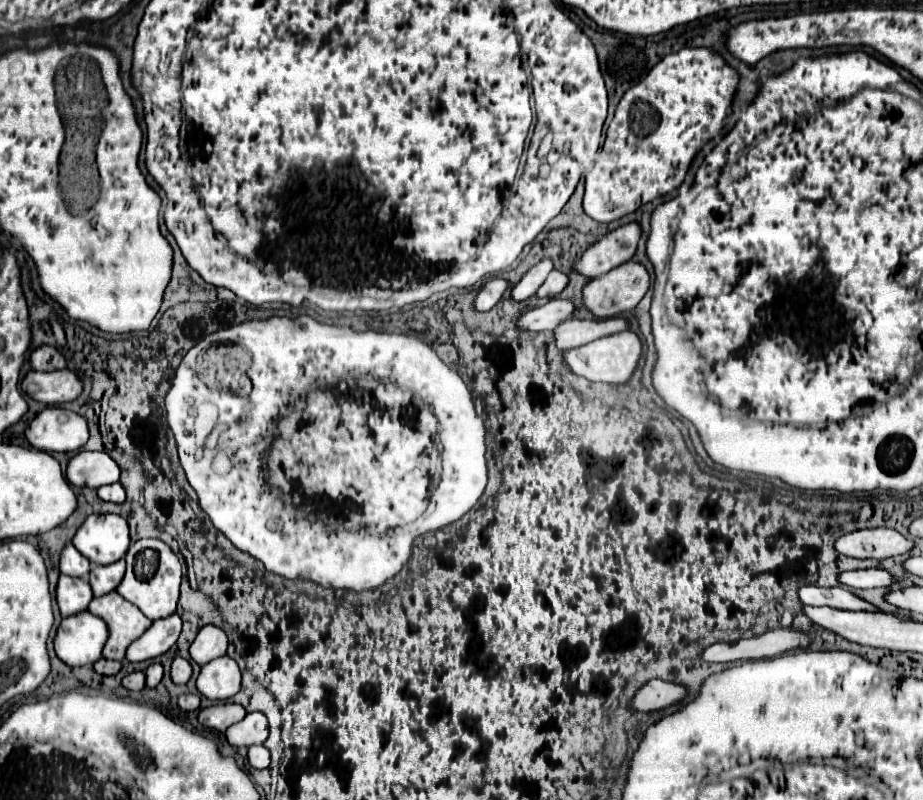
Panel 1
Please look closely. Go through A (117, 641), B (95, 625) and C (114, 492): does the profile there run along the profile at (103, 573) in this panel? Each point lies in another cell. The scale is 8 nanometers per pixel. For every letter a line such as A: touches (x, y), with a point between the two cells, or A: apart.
A: touches (104, 593)
B: apart
C: apart

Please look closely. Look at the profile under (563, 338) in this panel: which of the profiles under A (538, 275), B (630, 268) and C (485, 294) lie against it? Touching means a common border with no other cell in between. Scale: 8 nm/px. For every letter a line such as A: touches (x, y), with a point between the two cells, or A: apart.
A: apart
B: touches (610, 317)
C: apart

